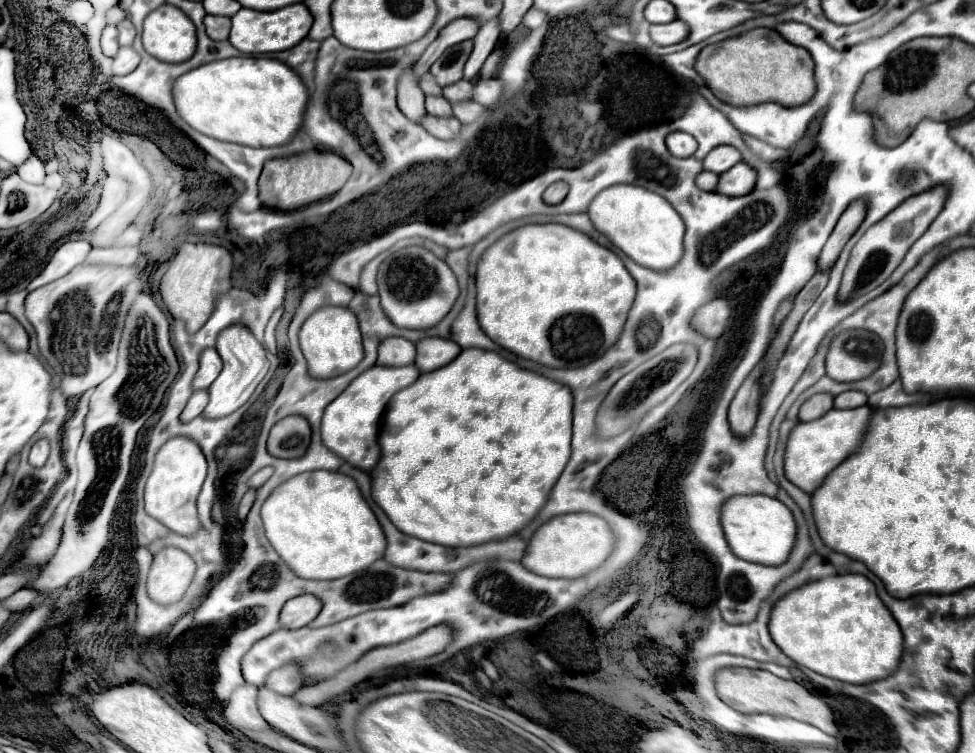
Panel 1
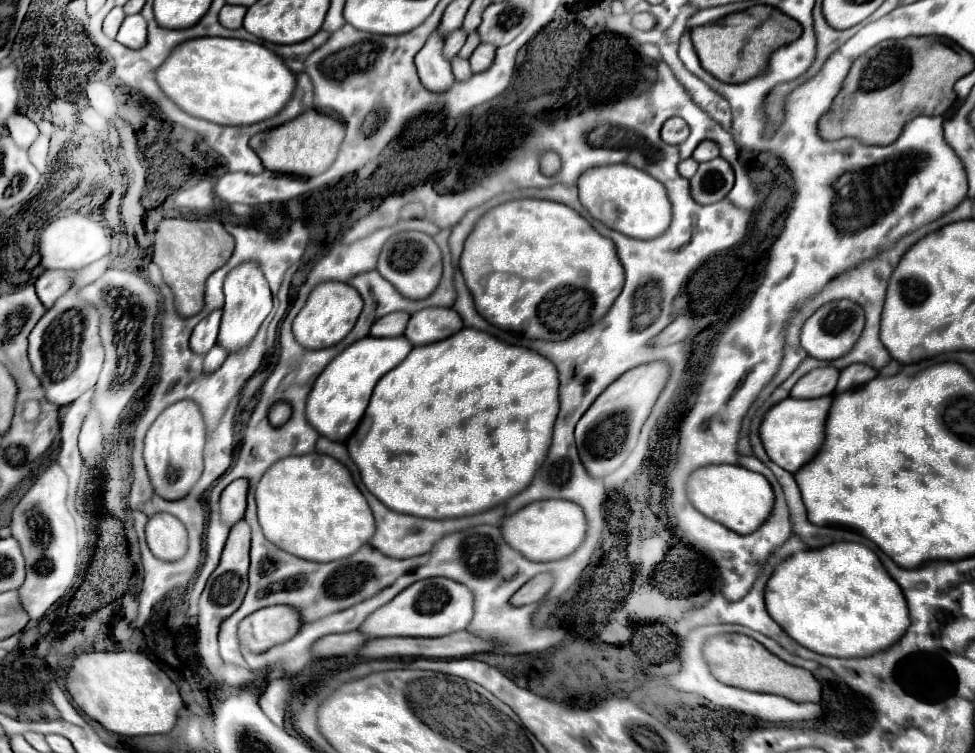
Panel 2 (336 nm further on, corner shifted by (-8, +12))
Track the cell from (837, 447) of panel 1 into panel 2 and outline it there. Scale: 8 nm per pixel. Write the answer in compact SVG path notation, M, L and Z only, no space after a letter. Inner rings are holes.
M790 396L772 406L760 426L762 444L770 460L796 474L796 470L800 470L800 466L804 466L804 462L820 450L820 438L824 438L824 414L828 414L828 406L832 406L832 396L814 400L798 400Z

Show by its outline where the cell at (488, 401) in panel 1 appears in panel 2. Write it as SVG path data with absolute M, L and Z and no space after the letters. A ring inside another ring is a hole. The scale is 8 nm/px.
M462 328L458 334L442 340L442 342L436 342L432 346L428 344L428 346L414 348L400 366L396 366L394 370L390 370L386 376L380 378L380 382L376 384L374 394L370 398L370 404L366 408L366 414L372 414L372 424L371 418L365 415L350 436L350 440L346 442L346 446L348 446L350 458L360 468L364 486L380 502L384 502L384 506L388 506L390 510L420 516L420 518L436 518L436 520L462 518L462 516L478 514L478 512L490 510L494 506L500 506L500 504L508 502L510 498L514 498L516 494L520 494L520 490L526 490L530 486L536 470L540 468L540 462L544 462L544 454L548 454L548 442L552 442L552 422L556 422L558 410L560 410L558 372L556 372L556 366L552 366L552 362L548 358L544 358L528 348L522 348L522 346L510 346L510 344L490 336L488 332L474 330L474 328Z

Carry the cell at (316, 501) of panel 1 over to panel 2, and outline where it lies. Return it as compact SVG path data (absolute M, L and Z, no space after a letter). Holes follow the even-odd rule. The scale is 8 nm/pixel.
M306 454L278 460L256 488L258 522L264 536L280 550L314 562L346 558L376 532L372 510L356 488L350 470L332 456Z

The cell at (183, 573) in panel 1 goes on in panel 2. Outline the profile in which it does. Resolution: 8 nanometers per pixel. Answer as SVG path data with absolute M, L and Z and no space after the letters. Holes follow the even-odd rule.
M166 512L154 514L148 520L146 540L150 552L164 562L176 562L188 552L188 532L184 524Z

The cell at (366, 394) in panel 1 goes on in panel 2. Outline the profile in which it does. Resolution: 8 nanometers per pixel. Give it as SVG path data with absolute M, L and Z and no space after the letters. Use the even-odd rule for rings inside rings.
M366 336L344 352L340 352L316 378L312 392L306 402L306 418L316 428L320 436L326 436L336 442L346 442L356 430L364 410L370 402L376 382L388 374L396 364L400 364L412 352L412 344L404 338L372 338Z

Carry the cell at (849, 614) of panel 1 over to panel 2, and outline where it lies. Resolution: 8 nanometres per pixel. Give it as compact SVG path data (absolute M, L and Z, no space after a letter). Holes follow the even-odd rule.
M834 542L818 550L792 554L776 566L766 584L766 610L776 624L800 646L834 658L864 658L896 644L910 626L906 598L900 586L888 576L878 556L864 544Z

